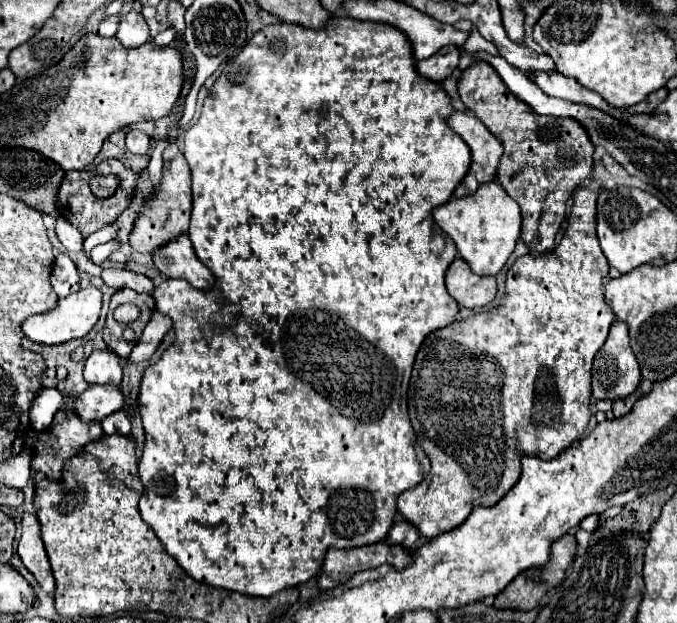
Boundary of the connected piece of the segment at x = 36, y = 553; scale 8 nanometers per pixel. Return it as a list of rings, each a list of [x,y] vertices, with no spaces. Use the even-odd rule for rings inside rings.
[[[29,511],[21,513],[21,539],[19,539],[17,553],[23,561],[23,565],[35,575],[35,579],[39,581],[43,591],[53,593],[55,581],[53,581],[53,573],[49,567],[49,559],[47,559],[45,547],[43,547],[43,541],[41,541],[39,521],[37,521],[35,513],[29,513]]]

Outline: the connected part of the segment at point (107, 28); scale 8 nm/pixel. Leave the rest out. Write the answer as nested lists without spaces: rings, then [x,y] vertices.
[[[111,15],[111,17],[103,19],[101,25],[99,25],[99,35],[101,37],[113,37],[117,33],[119,21],[121,21],[121,15]]]

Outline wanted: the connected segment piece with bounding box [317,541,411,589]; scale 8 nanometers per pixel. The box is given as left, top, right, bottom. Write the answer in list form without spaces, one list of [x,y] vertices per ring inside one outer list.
[[[383,541],[353,549],[331,547],[321,565],[317,585],[319,589],[333,589],[335,585],[343,583],[351,573],[357,573],[359,569],[371,569],[381,565],[403,569],[407,563],[411,563],[411,557],[405,549],[389,549],[389,545]]]

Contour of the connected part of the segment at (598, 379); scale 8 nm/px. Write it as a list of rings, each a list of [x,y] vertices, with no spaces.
[[[615,321],[611,325],[609,337],[605,345],[599,349],[593,361],[593,399],[595,401],[617,401],[629,397],[641,383],[641,373],[639,373],[639,363],[635,361],[635,355],[631,353],[629,347],[629,335],[627,335],[627,325],[621,321]]]

